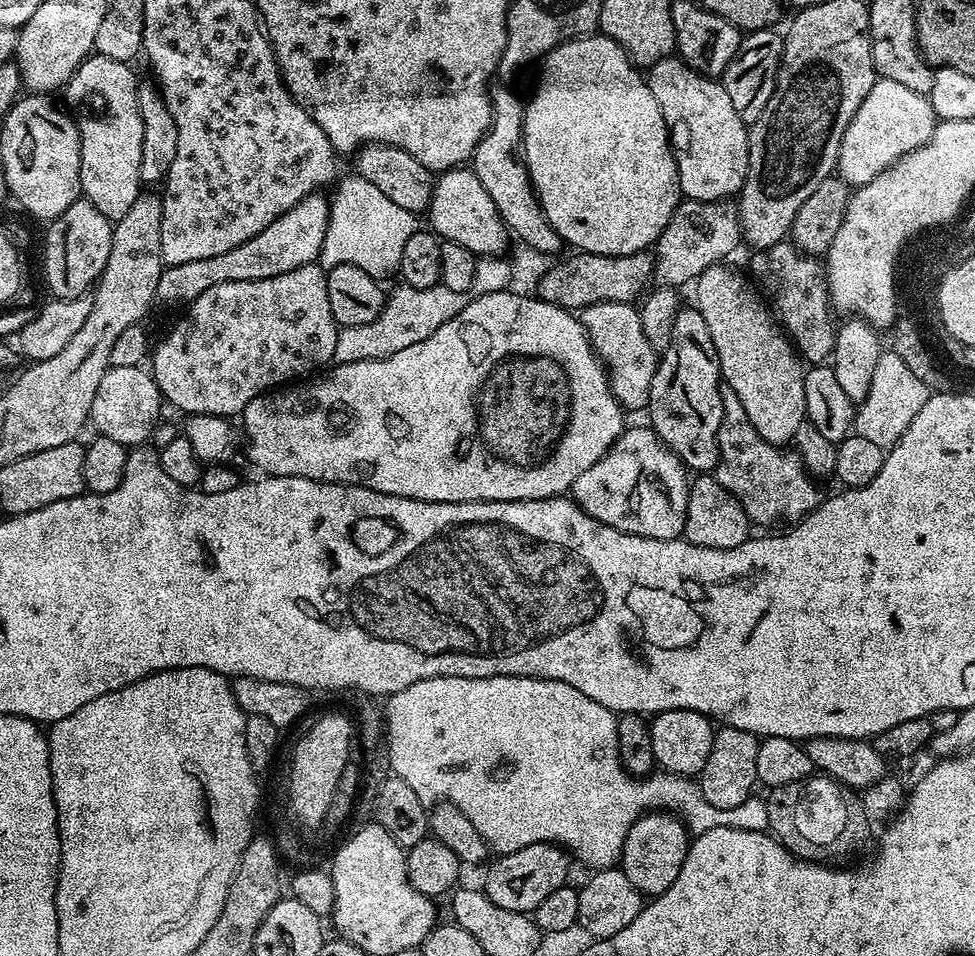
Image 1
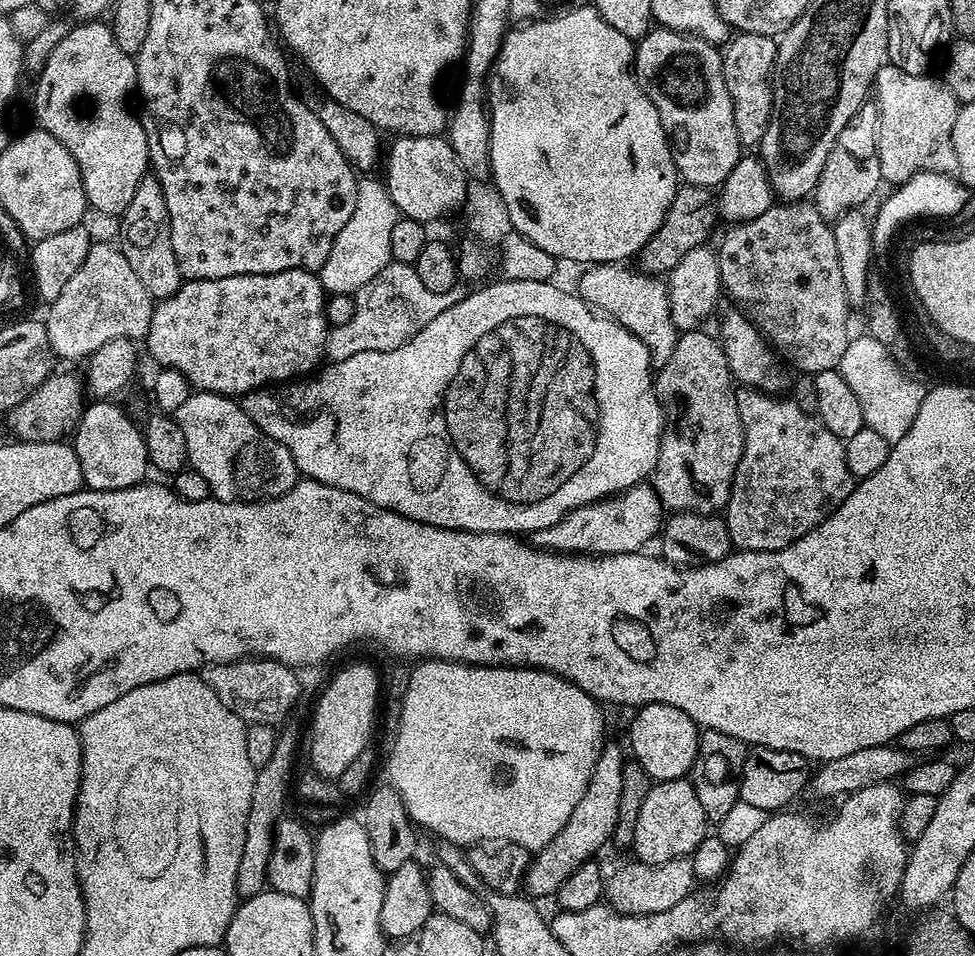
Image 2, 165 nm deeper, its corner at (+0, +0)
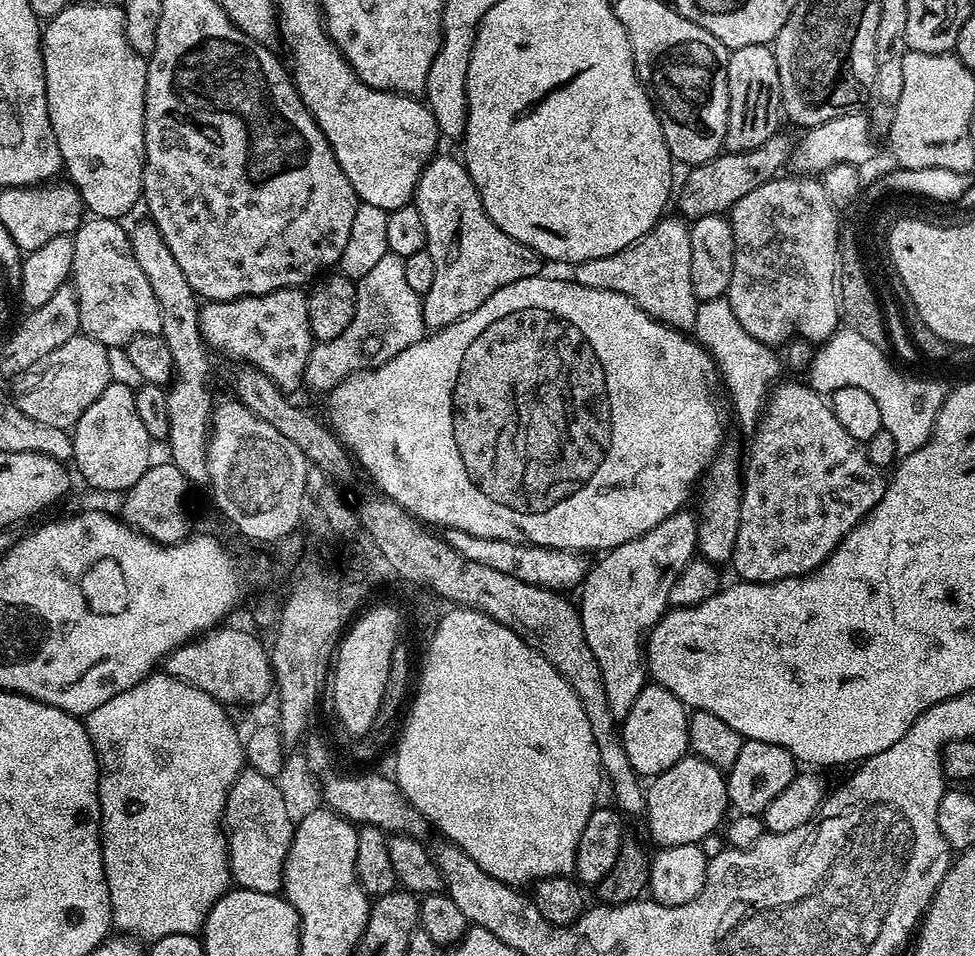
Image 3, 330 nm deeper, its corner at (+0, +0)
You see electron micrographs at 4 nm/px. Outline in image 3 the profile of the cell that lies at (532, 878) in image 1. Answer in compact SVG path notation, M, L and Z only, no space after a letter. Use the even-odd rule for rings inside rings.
M681 510L670 514L670 518L666 518L662 522L658 522L658 526L654 526L654 530L646 530L646 534L642 534L638 538L634 538L630 542L622 542L622 546L610 548L607 552L599 557L597 564L593 563L589 567L588 572L584 575L584 582L578 589L578 611L580 613L580 621L582 622L582 630L586 634L586 642L590 646L591 652L594 653L594 659L598 661L598 670L602 670L602 682L606 686L606 702L610 702L610 714L614 716L617 722L622 722L626 718L626 714L630 714L630 706L634 706L634 698L638 698L638 694L642 694L646 683L646 634L651 632L652 627L660 621L661 616L669 611L670 590L674 586L674 582L682 574L682 570L686 567L689 560L697 555L696 550L696 525L697 517L688 513L688 510Z

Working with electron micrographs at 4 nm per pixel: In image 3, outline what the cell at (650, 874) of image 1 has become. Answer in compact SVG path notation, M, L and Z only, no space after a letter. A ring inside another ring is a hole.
M684 756L670 770L655 777L647 785L648 832L660 848L699 844L725 823L724 811L729 811L728 781L725 773L700 756Z

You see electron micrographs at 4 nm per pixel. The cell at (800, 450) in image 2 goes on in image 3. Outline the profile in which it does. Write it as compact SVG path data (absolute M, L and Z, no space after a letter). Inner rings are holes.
M786 380L768 393L768 402L754 429L752 453L747 453L742 468L738 538L734 541L730 568L740 575L737 577L741 581L750 584L807 576L822 566L842 538L880 501L886 487L885 473L870 462L862 441L853 438L834 418L831 403L807 383Z

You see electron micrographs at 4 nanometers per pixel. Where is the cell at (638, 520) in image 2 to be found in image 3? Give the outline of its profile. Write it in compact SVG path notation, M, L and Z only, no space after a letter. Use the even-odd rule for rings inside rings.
M457 528L447 529L442 537L453 550L458 554L462 554L462 558L470 558L470 562L478 562L482 566L491 566L493 570L498 570L502 574L510 574L522 582L538 584L541 588L551 588L553 590L568 590L564 588L579 589L584 582L584 575L586 575L590 567L589 561L584 561L585 557L578 552L567 552L557 548L542 548L533 544L515 544L514 542L495 540L494 538L478 538L474 534L466 534Z

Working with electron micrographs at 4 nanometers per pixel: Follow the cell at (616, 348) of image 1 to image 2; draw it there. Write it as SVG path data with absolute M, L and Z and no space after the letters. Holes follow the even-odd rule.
M624 262L614 264L594 264L583 269L580 285L574 288L575 295L585 300L593 310L618 321L623 328L638 337L650 353L653 369L663 368L674 354L678 329L670 316L670 298L667 283L659 276L649 276Z

